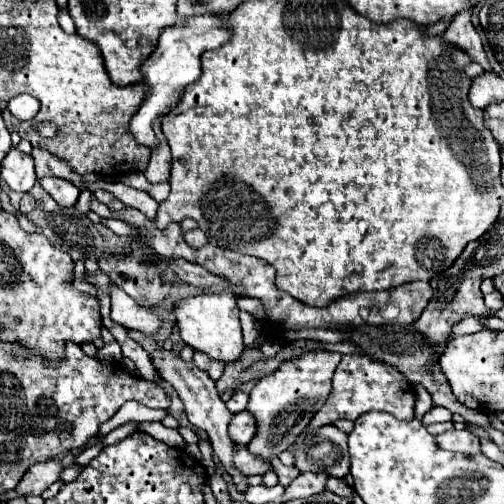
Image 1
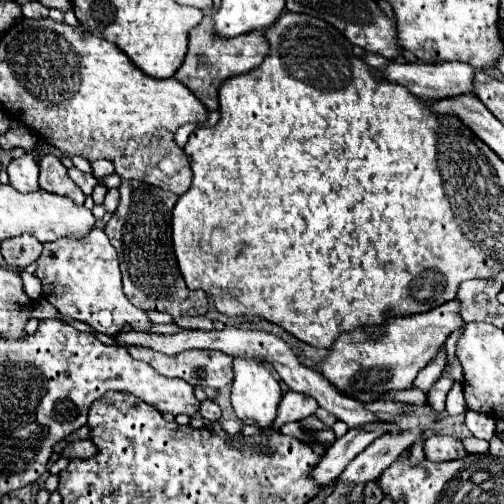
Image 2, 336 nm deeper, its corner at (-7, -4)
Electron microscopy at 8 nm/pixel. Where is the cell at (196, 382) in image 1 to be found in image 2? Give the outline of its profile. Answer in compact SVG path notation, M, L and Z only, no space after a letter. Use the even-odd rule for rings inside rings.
M92 228L92 232L82 238L66 236L44 244L38 258L38 270L34 274L42 280L44 298L56 306L60 314L82 320L96 332L116 336L126 326L134 332L152 332L154 324L148 314L136 308L122 292L118 256L102 228Z

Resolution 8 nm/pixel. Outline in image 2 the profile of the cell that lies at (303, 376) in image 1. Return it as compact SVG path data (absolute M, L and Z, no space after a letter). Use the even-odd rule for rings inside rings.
M452 300L422 314L392 316L380 328L384 332L358 328L340 334L328 348L328 354L316 364L316 372L320 372L344 396L360 402L374 402L378 396L392 390L408 390L412 388L418 370L436 356L448 334L462 328L462 320L456 312L456 300Z

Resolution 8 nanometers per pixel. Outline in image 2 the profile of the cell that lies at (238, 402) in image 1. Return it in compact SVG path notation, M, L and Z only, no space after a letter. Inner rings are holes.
M204 400L204 402L202 402L200 414L202 414L202 418L206 418L206 420L218 420L218 418L222 416L220 408L218 408L216 404L212 404L212 400Z

